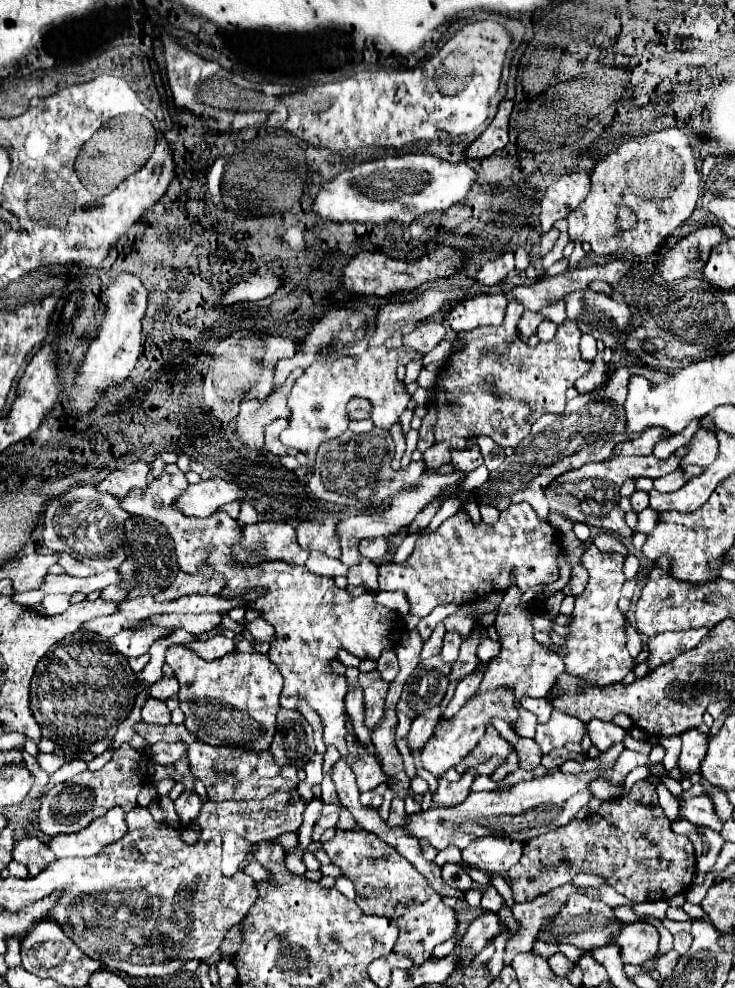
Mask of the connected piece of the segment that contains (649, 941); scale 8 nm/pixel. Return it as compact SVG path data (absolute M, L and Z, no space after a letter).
M622 924L622 928L618 932L612 934L612 944L620 946L620 958L624 964L636 964L640 966L642 962L646 962L648 958L652 958L658 952L658 930L652 924Z

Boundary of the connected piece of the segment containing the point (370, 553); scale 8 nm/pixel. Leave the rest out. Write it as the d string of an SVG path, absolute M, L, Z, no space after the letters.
M372 538L372 540L360 540L360 546L358 546L360 554L362 554L364 558L372 560L372 562L380 560L380 558L384 556L386 548L388 548L388 540L386 540L386 538Z

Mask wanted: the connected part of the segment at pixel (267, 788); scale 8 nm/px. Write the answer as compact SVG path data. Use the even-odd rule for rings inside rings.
M192 742L188 746L190 770L206 786L208 800L226 802L226 800L264 800L274 792L294 792L298 788L298 768L296 764L280 766L272 752L268 750L246 750L240 746L210 746L202 742Z

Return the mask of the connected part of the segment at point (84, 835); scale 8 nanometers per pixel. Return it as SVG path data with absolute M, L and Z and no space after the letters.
M112 808L102 818L96 818L88 828L72 834L56 834L50 838L48 848L56 854L56 858L70 856L96 856L104 846L120 840L126 832L124 812L120 808Z

